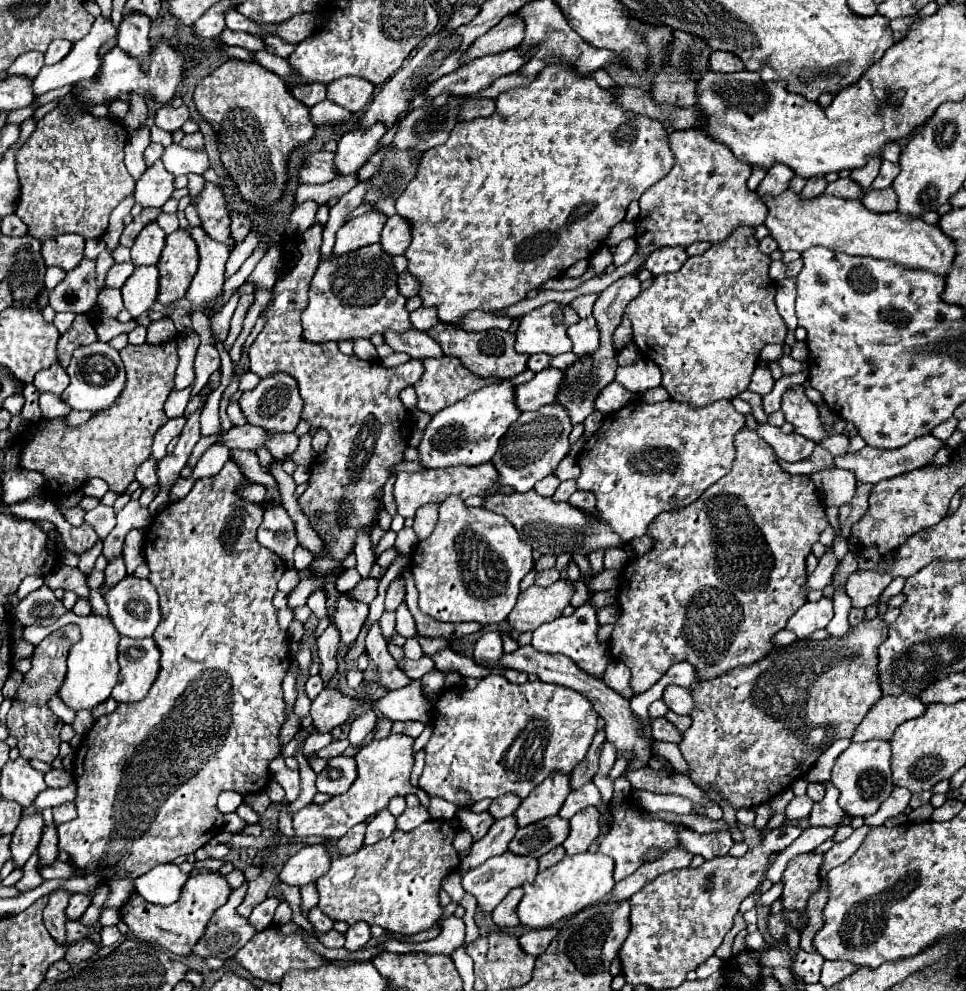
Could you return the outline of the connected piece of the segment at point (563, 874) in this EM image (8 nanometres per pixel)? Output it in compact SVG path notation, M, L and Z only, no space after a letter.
M580 853L572 857L564 857L562 863L542 871L536 875L532 883L524 883L524 897L518 905L518 919L522 925L530 929L544 929L552 927L556 921L566 919L588 905L598 903L614 889L614 861L602 853Z

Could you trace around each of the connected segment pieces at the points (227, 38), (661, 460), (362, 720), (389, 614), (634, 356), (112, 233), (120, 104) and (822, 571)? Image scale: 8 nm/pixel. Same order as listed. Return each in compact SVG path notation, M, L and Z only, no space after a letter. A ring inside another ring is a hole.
M226 27L219 35L220 40L228 46L239 46L249 51L265 51L266 45L257 36L244 31L232 31Z
M630 401L620 411L604 417L602 427L592 435L578 455L582 469L576 485L580 491L592 491L596 495L598 517L606 521L622 543L630 543L636 537L646 535L648 525L664 511L676 511L694 503L710 485L724 477L734 461L734 435L746 423L744 415L732 407L732 401L716 401L712 405L694 407L680 401L644 403Z
M366 711L362 713L360 717L356 717L350 725L350 733L348 733L348 741L350 741L350 747L360 747L366 739L366 735L374 729L374 721L376 721L376 715L372 711Z
M384 611L380 617L380 627L386 639L392 639L398 631L396 631L396 613L394 611Z
M631 342L617 356L617 361L620 366L626 366L634 363L640 357L637 346Z
M128 195L128 197L112 211L112 215L109 217L108 228L106 233L104 233L104 241L106 241L108 249L114 250L119 245L120 233L122 233L122 229L124 229L122 217L130 213L132 205L134 205L134 197Z
M116 99L116 101L108 107L108 111L110 111L110 117L114 117L114 119L122 121L122 119L124 119L124 115L128 113L128 103L126 103L126 101L122 101L122 99Z
M828 551L828 553L820 559L816 571L808 575L808 581L806 581L804 589L806 589L806 591L812 591L812 589L820 589L820 591L822 591L822 589L832 581L832 575L834 575L836 565L838 565L838 561L836 557L834 557L834 551Z

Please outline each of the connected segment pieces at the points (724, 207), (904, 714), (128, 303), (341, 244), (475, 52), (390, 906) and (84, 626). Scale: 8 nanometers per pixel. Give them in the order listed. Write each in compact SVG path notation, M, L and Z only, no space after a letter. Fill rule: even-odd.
M690 129L690 131L670 135L670 149L676 155L676 165L672 167L672 171L668 175L664 175L658 183L654 183L650 189L646 189L646 193L642 193L642 197L638 199L640 213L634 221L636 223L634 239L638 245L638 253L642 255L644 261L656 249L666 247L666 245L688 247L696 241L718 243L724 237L728 237L732 233L732 229L736 229L738 225L758 227L764 223L766 205L758 199L758 195L754 191L750 191L746 187L746 181L750 177L750 165L740 161L724 143L714 141L710 135L706 135L706 131Z
M902 693L898 697L882 695L856 727L852 741L862 743L868 741L870 737L882 737L884 741L890 741L894 729L900 723L916 719L918 715L924 713L924 709L926 709L924 703L916 695L910 693Z
M154 265L136 267L134 273L122 285L122 299L126 311L138 317L150 309L158 293L158 269Z
M372 211L344 223L336 233L334 257L342 257L360 247L378 243L384 223L386 223L386 217L382 217L382 213L372 213Z
M520 15L504 17L498 25L494 25L494 29L490 29L486 35L482 35L478 41L474 41L474 45L464 53L462 65L468 59L494 55L494 53L518 47L518 43L522 43L522 39L524 39L524 19Z
M426 821L414 831L404 833L396 829L390 837L378 841L376 845L366 845L352 855L342 855L334 859L330 871L316 881L320 895L318 907L332 921L344 921L348 925L366 921L368 925L380 925L384 929L402 935L416 935L420 931L430 929L442 917L442 907L438 901L440 883L446 875L454 873L460 865L460 857L452 847L454 837L456 837L456 829L452 827L450 821Z
M70 611L60 617L56 624L51 627L28 626L23 628L21 639L36 646L50 633L68 623L76 623L80 627L82 639L76 645L72 645L72 649L70 649L68 671L66 671L66 679L64 679L62 687L58 689L58 697L72 711L94 709L96 705L100 705L102 701L106 701L110 697L114 685L118 683L118 661L116 659L118 659L120 635L118 635L118 631L114 629L114 625L108 617L100 617L96 613L92 613L88 617L78 617Z

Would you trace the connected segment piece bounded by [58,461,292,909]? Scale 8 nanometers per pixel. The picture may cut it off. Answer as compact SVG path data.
M228 461L222 471L214 477L204 477L198 479L192 487L192 491L176 501L170 503L162 513L158 513L152 519L152 529L148 529L144 537L144 557L150 567L150 583L156 587L160 595L160 609L162 609L162 619L152 633L158 649L160 649L160 673L148 691L148 695L124 707L124 703L118 705L118 709L106 717L100 717L88 735L84 735L82 749L76 753L76 767L74 767L74 781L76 781L76 807L78 807L78 817L70 823L58 825L58 845L70 855L70 863L78 867L76 871L82 875L90 873L104 873L106 885L108 885L108 897L106 897L106 907L120 909L136 891L134 879L148 873L152 867L160 863L170 863L180 855L190 855L196 849L204 847L216 833L222 831L224 827L224 815L216 807L216 799L222 791L236 791L236 793L258 793L266 789L270 781L270 761L280 755L280 741L278 741L278 731L284 723L284 699L282 699L282 679L286 675L286 669L292 663L290 657L290 641L288 633L282 633L276 621L276 607L272 605L272 597L276 593L276 583L280 581L282 573L286 571L286 563L270 549L258 545L256 541L256 529L262 523L262 505L250 505L248 501L242 501L234 489L246 481L242 475L240 467L234 461Z

